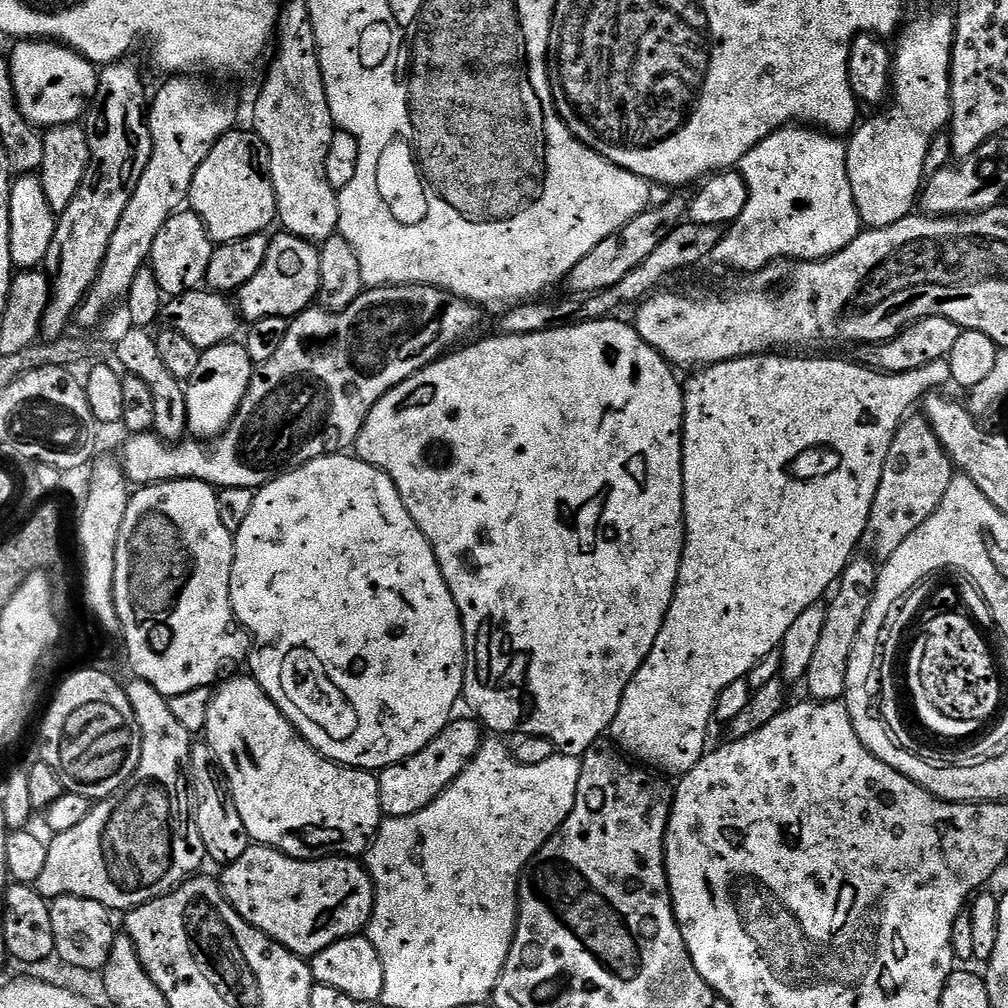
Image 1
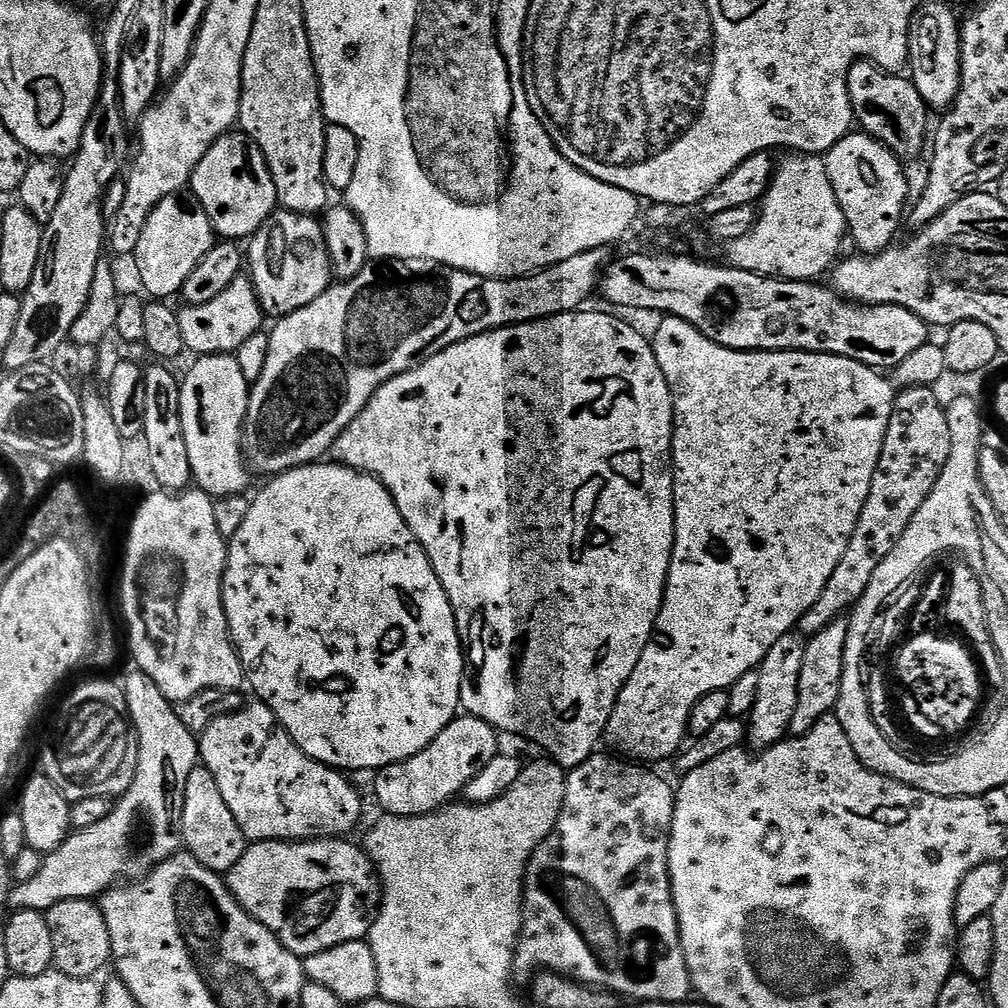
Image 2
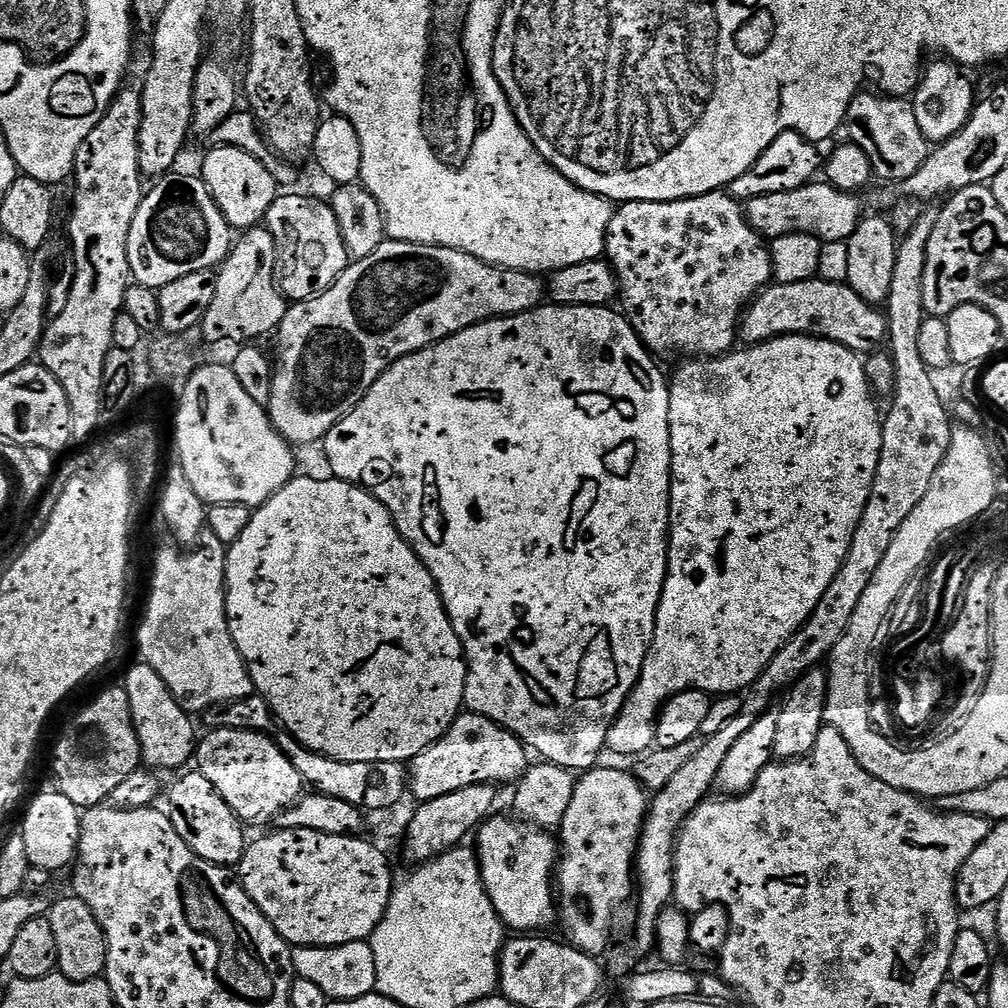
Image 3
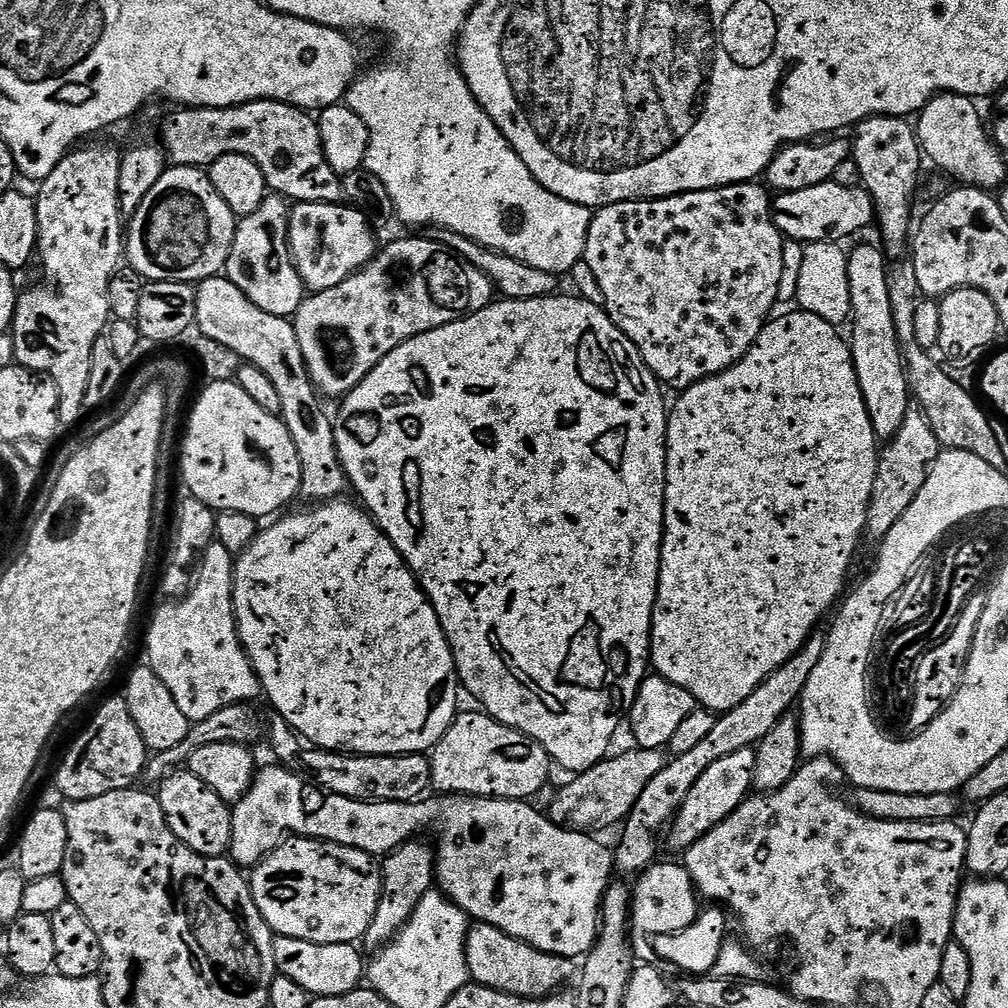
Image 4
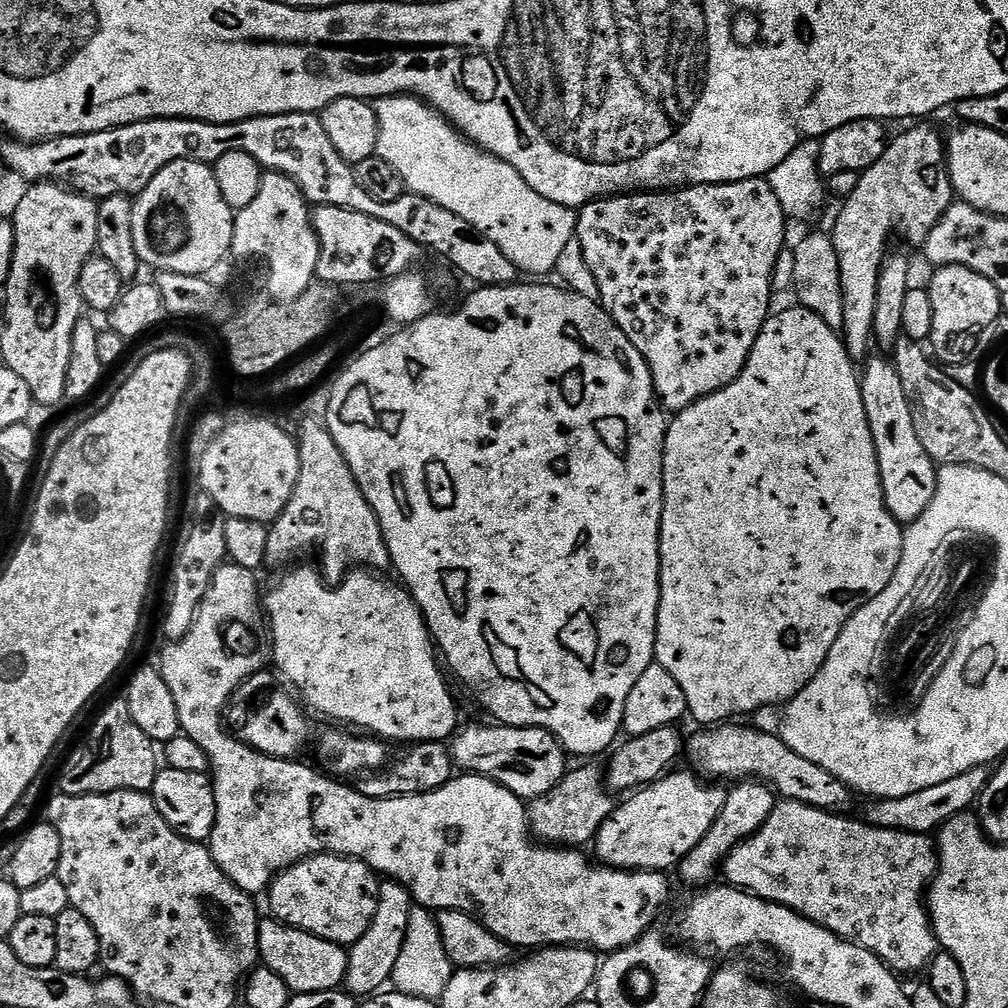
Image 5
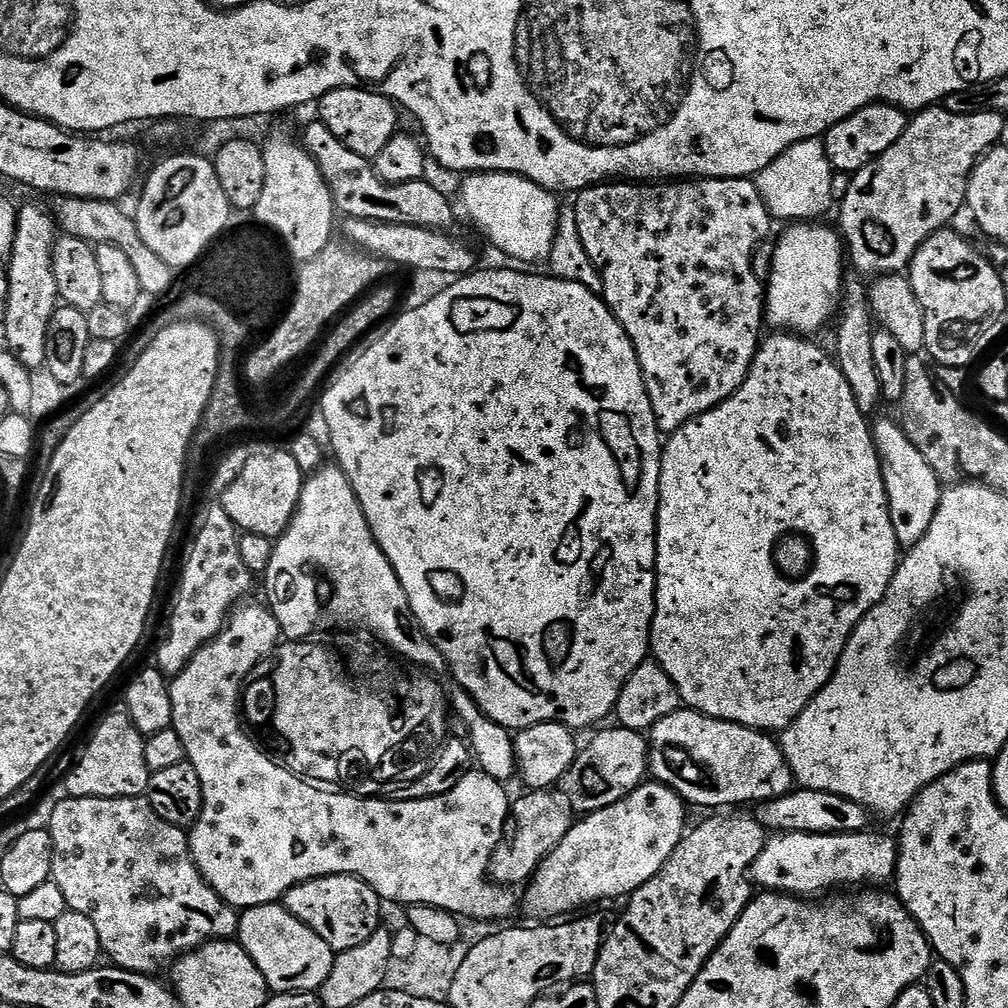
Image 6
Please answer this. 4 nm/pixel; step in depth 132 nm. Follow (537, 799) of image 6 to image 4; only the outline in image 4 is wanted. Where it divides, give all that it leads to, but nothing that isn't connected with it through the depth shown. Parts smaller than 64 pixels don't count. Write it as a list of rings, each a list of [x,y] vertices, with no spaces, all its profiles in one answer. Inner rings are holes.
[[[629,747],[629,752],[621,756],[615,754],[598,761],[593,768],[587,768],[585,772],[573,775],[572,780],[561,792],[553,795],[552,803],[547,805],[546,815],[554,824],[567,828],[574,832],[595,833],[595,828],[608,828],[611,824],[619,825],[630,814],[634,802],[638,802],[642,790],[646,790],[647,784],[655,778],[668,764],[669,757],[659,748],[637,748]]]

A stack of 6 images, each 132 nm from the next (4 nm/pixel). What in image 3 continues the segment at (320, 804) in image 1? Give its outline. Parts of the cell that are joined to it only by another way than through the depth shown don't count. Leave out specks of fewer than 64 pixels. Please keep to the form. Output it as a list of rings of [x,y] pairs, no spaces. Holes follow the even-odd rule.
[[[213,728],[208,737],[201,739],[194,749],[195,767],[222,794],[226,806],[245,825],[275,821],[280,813],[292,807],[305,795],[302,774],[294,770],[294,762],[282,754],[271,735],[250,730],[222,730]]]

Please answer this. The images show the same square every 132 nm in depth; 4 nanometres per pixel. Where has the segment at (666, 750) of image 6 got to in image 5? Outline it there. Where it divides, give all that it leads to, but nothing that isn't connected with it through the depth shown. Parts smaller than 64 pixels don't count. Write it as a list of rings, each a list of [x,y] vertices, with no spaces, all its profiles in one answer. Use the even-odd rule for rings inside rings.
[[[728,722],[715,730],[700,730],[697,736],[687,737],[686,756],[688,754],[688,760],[692,763],[690,768],[695,775],[708,782],[759,780],[767,784],[777,797],[822,808],[825,812],[848,810],[844,808],[851,806],[854,799],[852,789],[847,788],[838,778],[834,778],[834,774],[830,774],[828,770],[822,770],[822,766],[814,766],[814,762],[802,758],[802,754],[794,754],[794,750],[790,750],[790,746],[786,746],[786,742],[782,742],[779,735],[772,733],[771,736],[768,732],[759,732],[756,728],[739,728],[738,725],[739,723],[736,722]]]

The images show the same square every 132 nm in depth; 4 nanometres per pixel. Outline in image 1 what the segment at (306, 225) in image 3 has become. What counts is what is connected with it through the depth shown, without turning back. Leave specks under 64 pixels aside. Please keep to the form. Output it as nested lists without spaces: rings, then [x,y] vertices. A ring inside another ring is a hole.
[[[280,230],[268,241],[266,262],[262,262],[262,270],[240,287],[238,293],[238,312],[245,321],[251,322],[262,318],[287,316],[295,318],[313,307],[320,295],[320,275],[318,274],[317,245],[297,236]]]

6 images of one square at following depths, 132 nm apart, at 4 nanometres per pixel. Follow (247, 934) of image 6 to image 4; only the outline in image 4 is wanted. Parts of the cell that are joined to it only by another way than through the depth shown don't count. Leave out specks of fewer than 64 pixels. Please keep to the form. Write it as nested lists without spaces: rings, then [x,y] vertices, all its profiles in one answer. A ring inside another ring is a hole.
[[[276,936],[274,939],[274,962],[277,973],[290,982],[298,982],[309,997],[350,994],[361,987],[366,976],[366,960],[360,957],[361,949],[356,944],[319,944],[302,942],[298,938]]]

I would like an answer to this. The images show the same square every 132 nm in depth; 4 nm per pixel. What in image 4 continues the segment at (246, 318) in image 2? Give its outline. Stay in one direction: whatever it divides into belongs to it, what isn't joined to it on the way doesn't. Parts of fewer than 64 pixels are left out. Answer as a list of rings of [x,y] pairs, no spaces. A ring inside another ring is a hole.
[[[275,194],[265,196],[262,206],[254,214],[237,223],[236,237],[228,255],[226,276],[238,286],[246,298],[261,307],[267,314],[295,317],[306,298],[306,289],[292,261],[288,245],[289,201]]]

